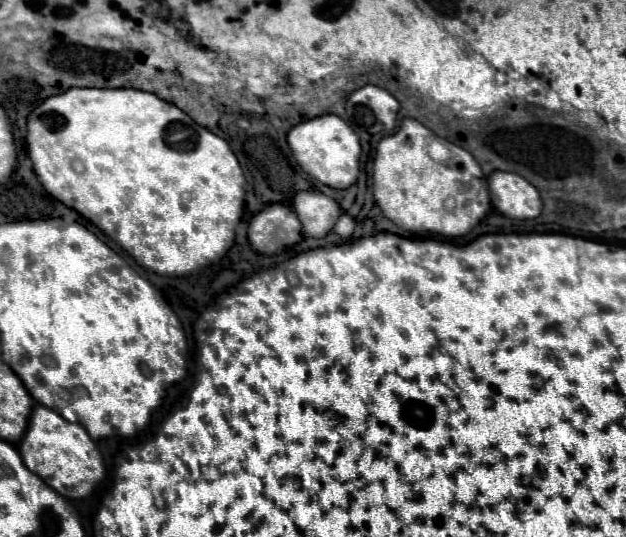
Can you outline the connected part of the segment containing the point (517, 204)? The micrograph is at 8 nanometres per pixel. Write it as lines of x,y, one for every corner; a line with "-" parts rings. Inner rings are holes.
494,171
488,177
490,199
496,211
510,219
534,219
542,211
542,199
534,185
516,173

